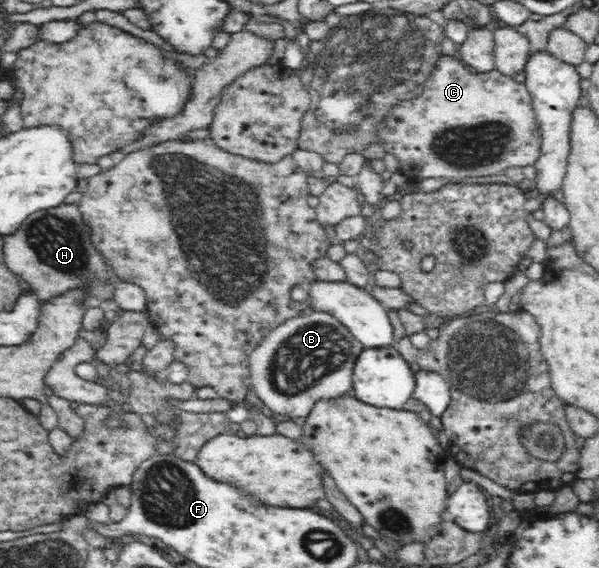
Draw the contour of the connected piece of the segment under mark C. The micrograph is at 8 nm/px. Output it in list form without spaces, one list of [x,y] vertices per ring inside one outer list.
[[[455,52],[454,54],[438,54],[436,62],[433,63],[433,72],[425,80],[421,94],[416,98],[405,99],[404,102],[394,102],[388,108],[388,114],[384,114],[374,123],[374,142],[384,146],[387,152],[392,153],[392,158],[396,158],[396,162],[400,163],[398,171],[400,174],[404,174],[407,182],[420,182],[423,178],[432,178],[432,182],[444,182],[444,186],[446,186],[452,183],[468,182],[466,178],[500,178],[500,174],[508,174],[508,170],[516,170],[516,166],[534,165],[540,156],[541,132],[535,112],[531,107],[531,94],[527,91],[524,83],[518,83],[511,76],[496,70],[488,73],[476,73],[476,70],[465,66],[458,53]]]

